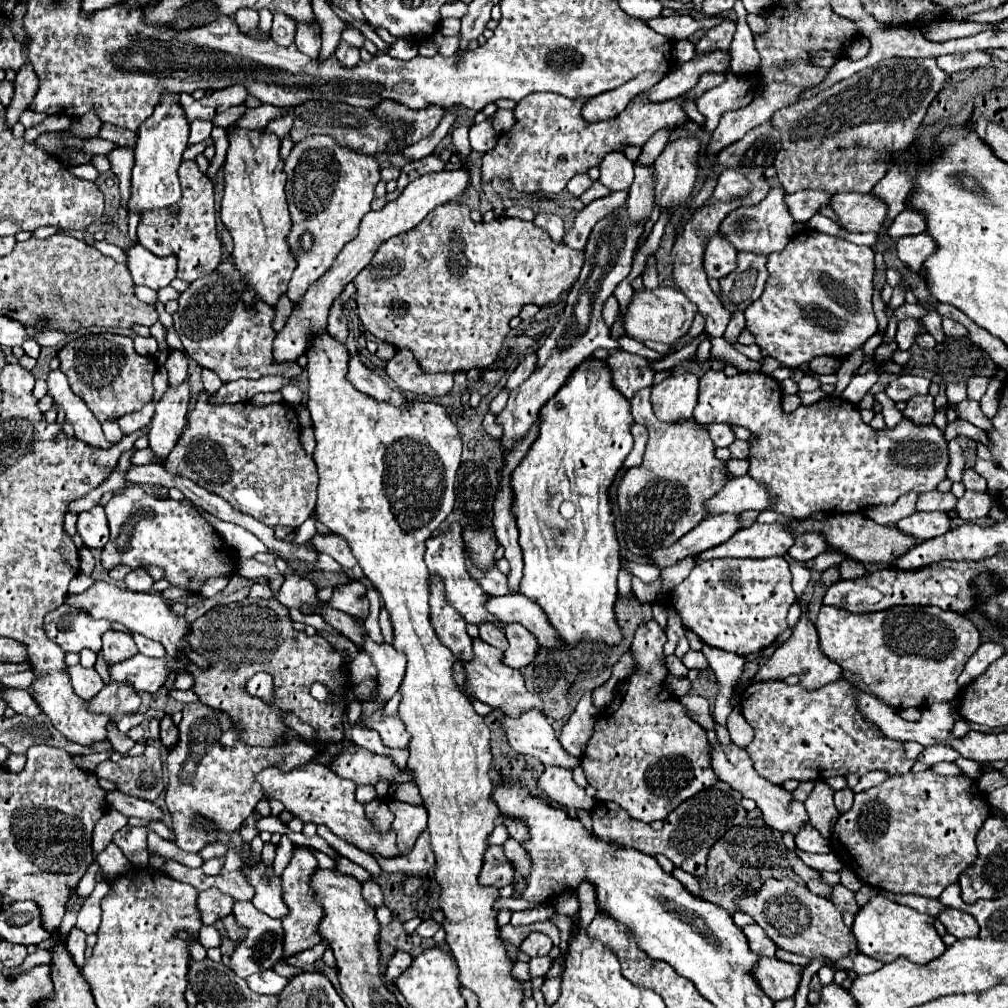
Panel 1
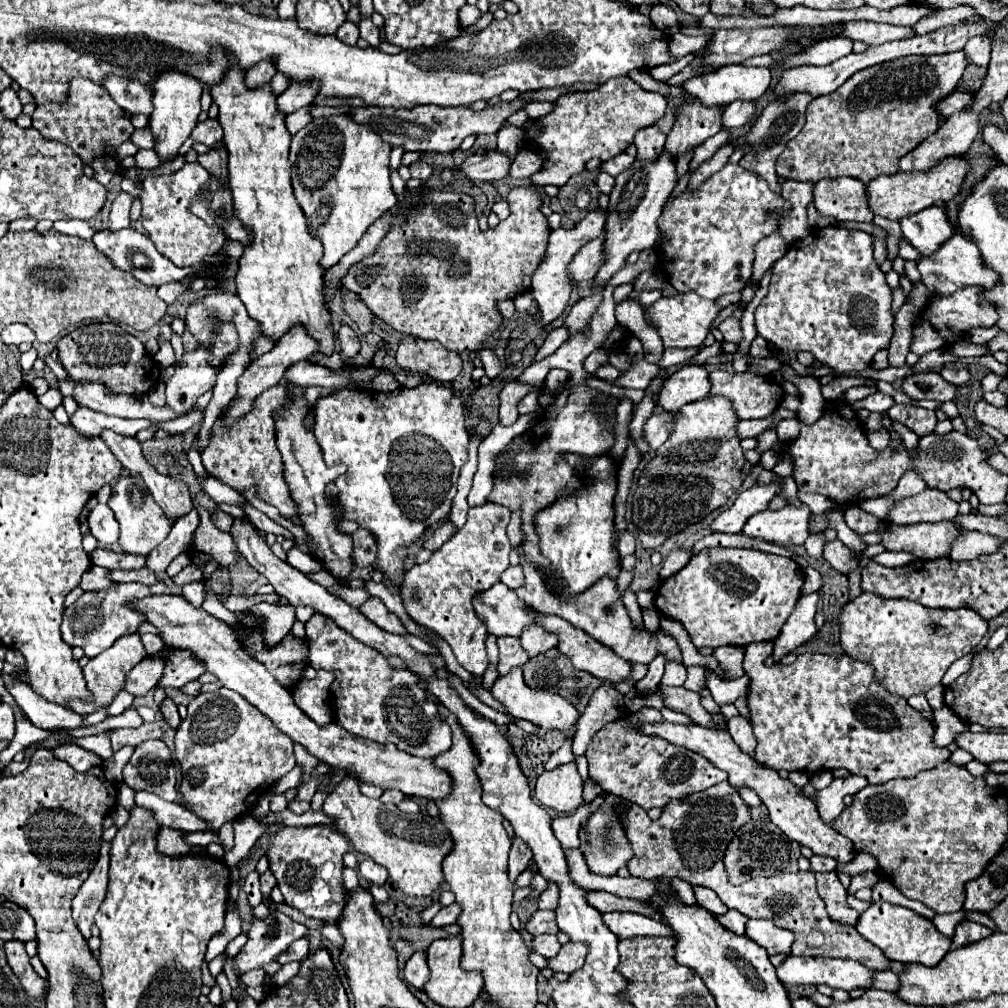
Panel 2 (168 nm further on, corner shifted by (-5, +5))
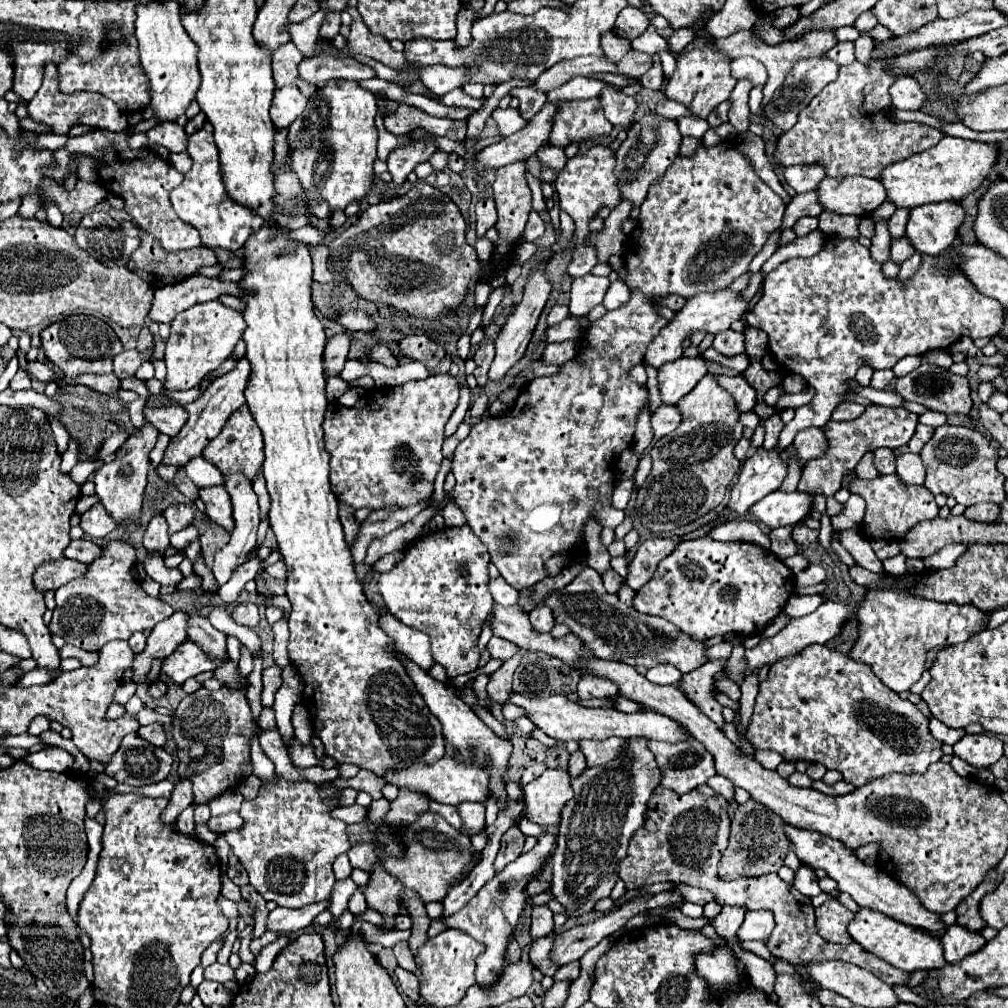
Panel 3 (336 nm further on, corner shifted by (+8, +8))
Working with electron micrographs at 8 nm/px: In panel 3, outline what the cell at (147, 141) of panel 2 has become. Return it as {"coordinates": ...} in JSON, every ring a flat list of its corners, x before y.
{"coordinates":[[171,121,159,123,147,135,149,135,151,143,159,143,159,145,167,147,171,153,181,153,187,149,185,129,179,127,177,123,171,123]]}

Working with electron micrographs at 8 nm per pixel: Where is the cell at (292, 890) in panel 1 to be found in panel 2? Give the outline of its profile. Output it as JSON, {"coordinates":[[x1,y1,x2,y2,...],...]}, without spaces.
{"coordinates":[[302,826,280,830,266,850,272,874,282,890,284,902,308,918,334,924,344,908,342,856,348,852,348,840,332,826]]}

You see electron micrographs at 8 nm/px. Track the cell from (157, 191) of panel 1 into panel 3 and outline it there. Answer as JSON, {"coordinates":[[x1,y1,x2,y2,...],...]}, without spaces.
{"coordinates":[[151,1,151,5,139,5,135,35,139,41,141,63,151,85,155,117,161,121,175,121,195,99,201,83,197,69,197,45,187,37,181,25,179,5,175,1]]}

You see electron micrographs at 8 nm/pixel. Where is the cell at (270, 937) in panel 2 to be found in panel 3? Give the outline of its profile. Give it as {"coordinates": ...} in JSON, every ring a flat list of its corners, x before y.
{"coordinates":[[321,901,315,905,305,905,303,909,287,909,287,907,277,907,269,913,267,919,267,929,279,935,291,935,297,933,305,927,309,927,313,923,313,919,325,911,329,905,329,901]]}

